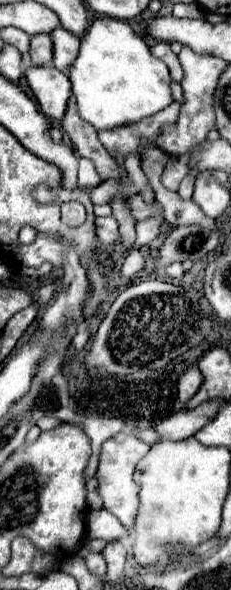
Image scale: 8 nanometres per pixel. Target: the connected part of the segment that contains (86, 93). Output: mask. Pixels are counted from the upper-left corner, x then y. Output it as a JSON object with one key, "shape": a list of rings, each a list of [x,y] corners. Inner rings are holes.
{"shape":[[[117,18],[95,20],[85,36],[75,64],[69,70],[79,114],[97,130],[111,130],[149,118],[173,102],[167,66],[155,58],[141,36]]]}

